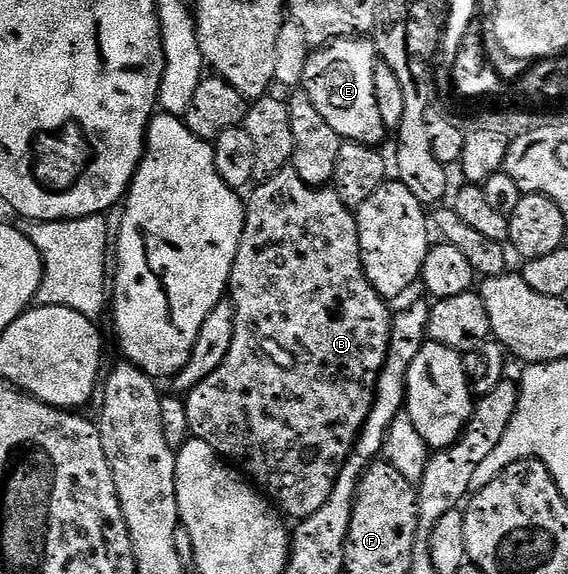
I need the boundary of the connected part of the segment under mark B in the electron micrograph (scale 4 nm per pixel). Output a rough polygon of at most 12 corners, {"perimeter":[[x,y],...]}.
{"perimeter":[[252,187],[189,430],[284,517],[333,494],[393,312],[356,213]]}

